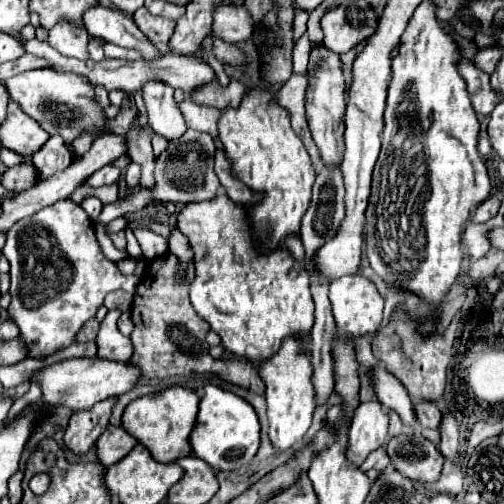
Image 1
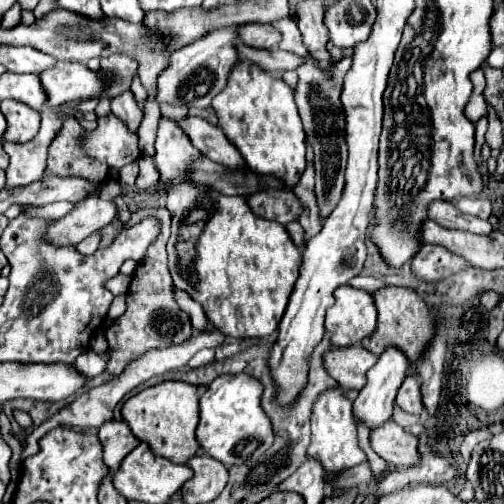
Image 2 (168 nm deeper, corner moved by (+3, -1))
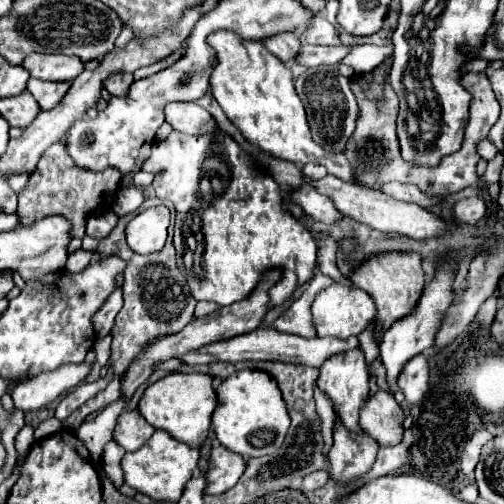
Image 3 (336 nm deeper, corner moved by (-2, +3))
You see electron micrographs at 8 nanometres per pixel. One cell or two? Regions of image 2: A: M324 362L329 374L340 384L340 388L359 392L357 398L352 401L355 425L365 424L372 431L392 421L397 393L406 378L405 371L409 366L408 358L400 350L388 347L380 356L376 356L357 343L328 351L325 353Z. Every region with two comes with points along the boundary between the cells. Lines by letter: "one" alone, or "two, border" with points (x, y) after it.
A: two, border (378, 356), (377, 360), (366, 371), (365, 384), (358, 391)

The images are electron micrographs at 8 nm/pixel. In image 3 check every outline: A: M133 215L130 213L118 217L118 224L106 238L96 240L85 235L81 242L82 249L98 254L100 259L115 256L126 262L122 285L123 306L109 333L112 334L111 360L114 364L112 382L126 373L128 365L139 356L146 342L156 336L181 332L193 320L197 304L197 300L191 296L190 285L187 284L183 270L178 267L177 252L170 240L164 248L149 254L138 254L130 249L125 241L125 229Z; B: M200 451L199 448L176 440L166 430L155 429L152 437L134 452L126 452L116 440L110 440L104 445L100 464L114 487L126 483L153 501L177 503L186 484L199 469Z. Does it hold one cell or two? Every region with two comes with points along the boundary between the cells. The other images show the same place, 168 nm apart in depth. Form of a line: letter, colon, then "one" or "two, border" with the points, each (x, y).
A: one
B: two, border (126, 452), (120, 463), (125, 482)

